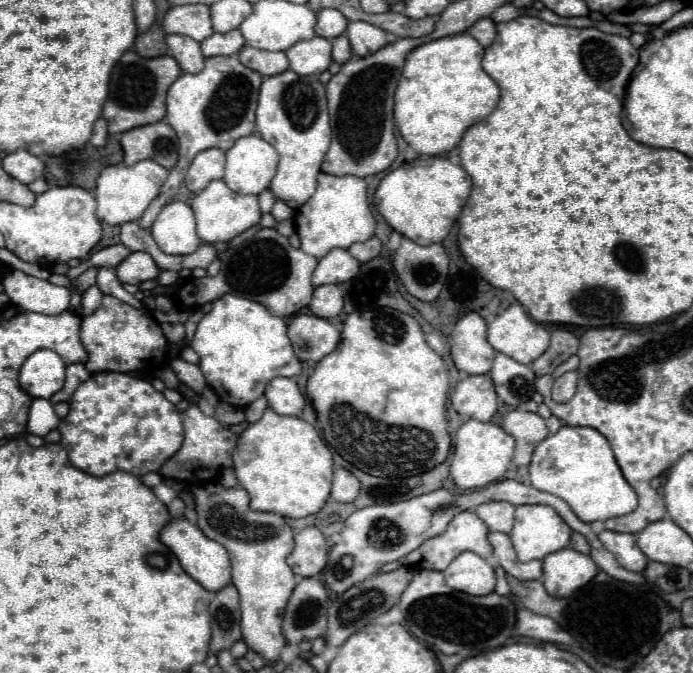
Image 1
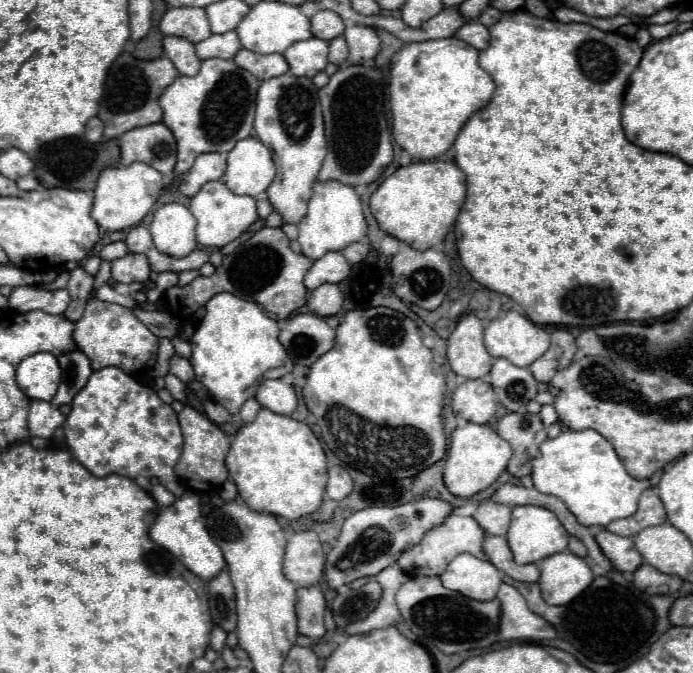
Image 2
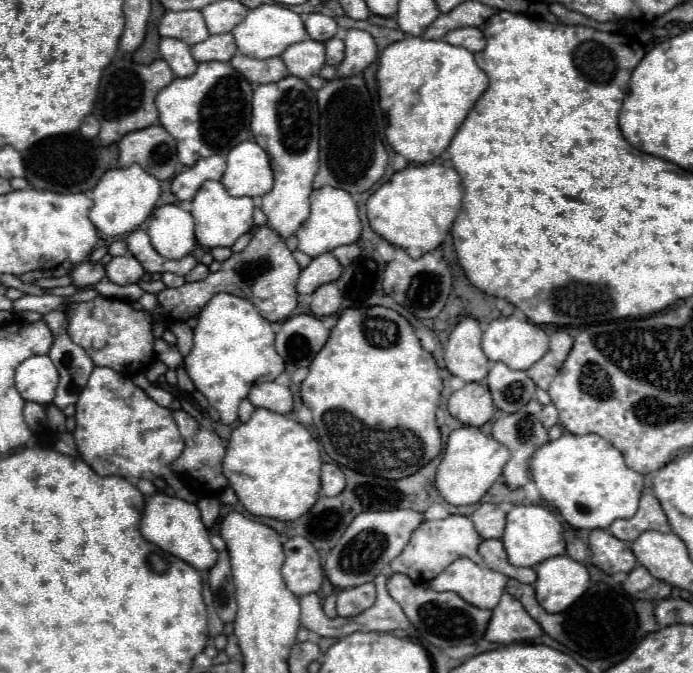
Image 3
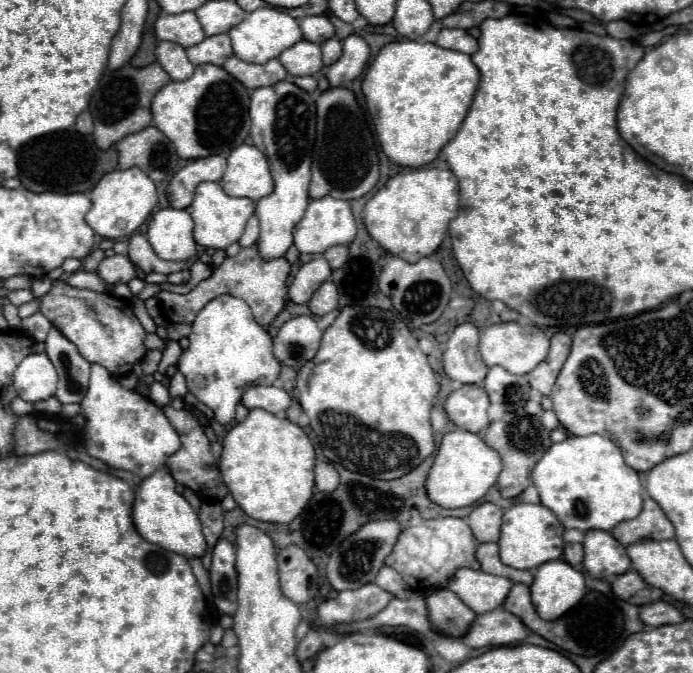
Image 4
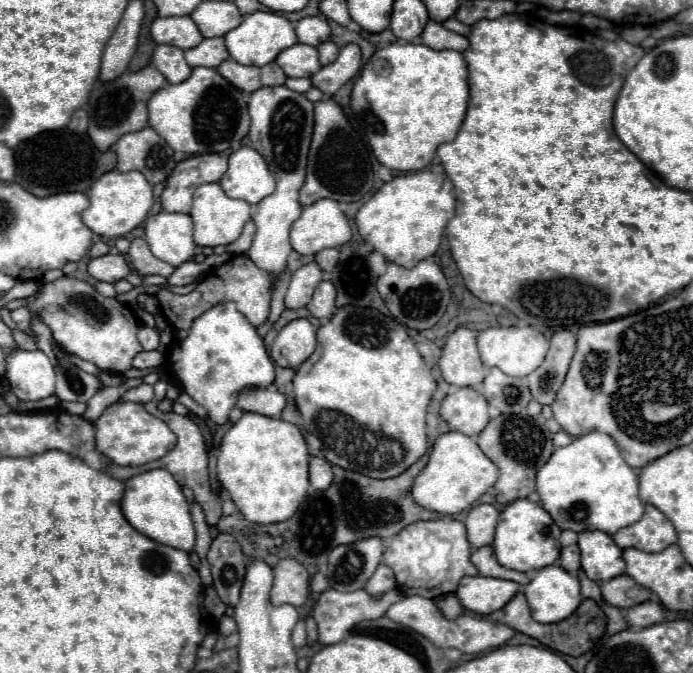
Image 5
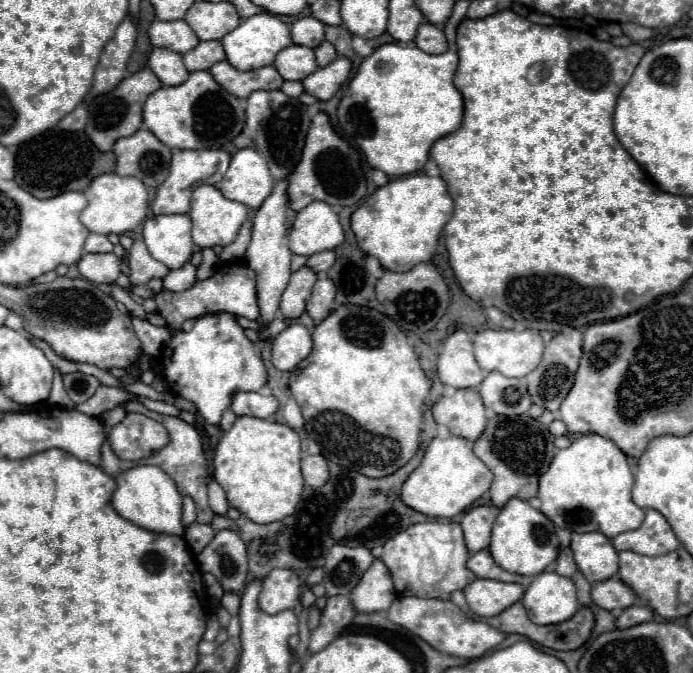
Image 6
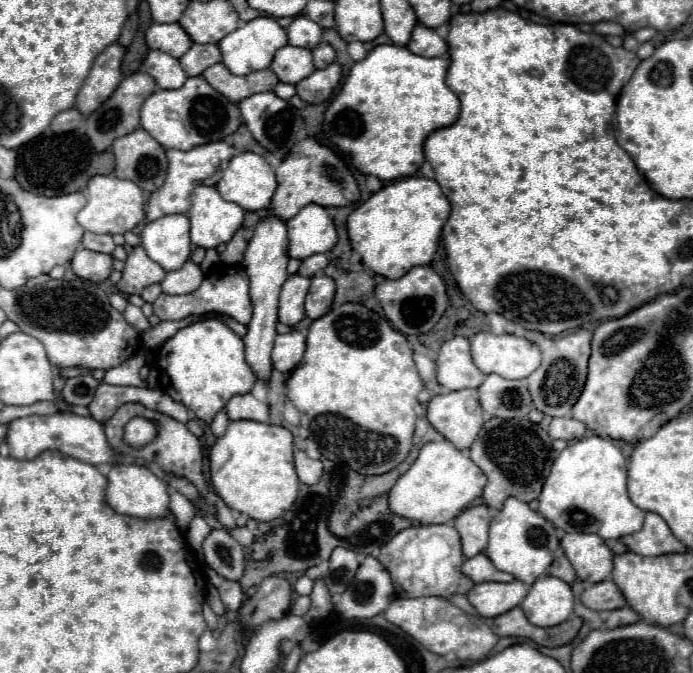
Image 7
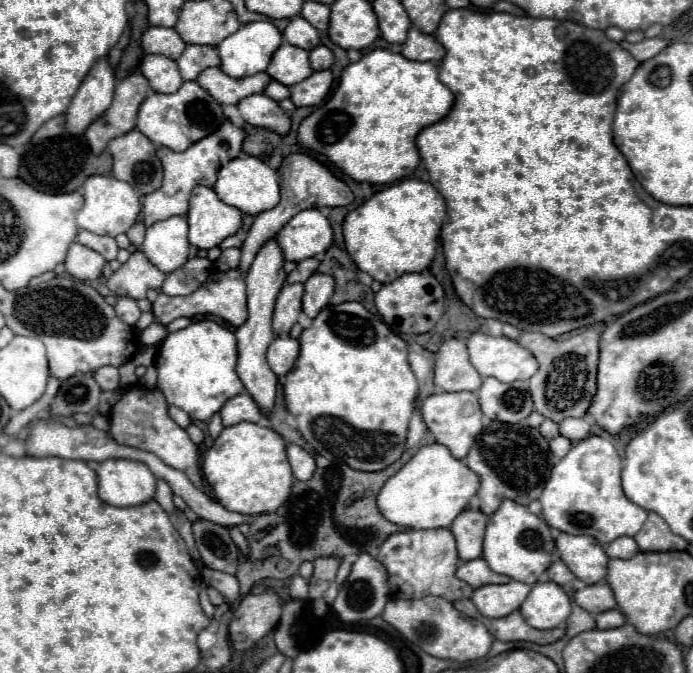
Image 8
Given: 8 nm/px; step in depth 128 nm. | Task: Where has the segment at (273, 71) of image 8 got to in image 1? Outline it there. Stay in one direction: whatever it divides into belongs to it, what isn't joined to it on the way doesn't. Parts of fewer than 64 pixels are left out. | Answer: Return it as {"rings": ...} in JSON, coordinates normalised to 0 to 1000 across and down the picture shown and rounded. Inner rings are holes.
{"rings":[[[456,53],[447,59],[433,59],[413,74],[418,101],[433,113],[465,110],[479,95],[479,65],[476,59]]]}

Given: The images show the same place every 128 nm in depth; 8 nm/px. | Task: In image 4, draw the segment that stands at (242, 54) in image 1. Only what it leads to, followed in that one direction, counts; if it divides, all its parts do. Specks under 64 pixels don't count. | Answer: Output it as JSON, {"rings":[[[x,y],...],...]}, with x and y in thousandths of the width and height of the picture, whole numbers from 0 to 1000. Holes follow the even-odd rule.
{"rings":[[[332,83],[323,92],[323,104],[335,107],[335,113],[341,113],[358,134],[398,125],[398,122],[416,116],[416,107],[410,104],[410,98],[398,86],[387,89],[384,95],[361,95],[361,92],[352,92],[341,83]]]}

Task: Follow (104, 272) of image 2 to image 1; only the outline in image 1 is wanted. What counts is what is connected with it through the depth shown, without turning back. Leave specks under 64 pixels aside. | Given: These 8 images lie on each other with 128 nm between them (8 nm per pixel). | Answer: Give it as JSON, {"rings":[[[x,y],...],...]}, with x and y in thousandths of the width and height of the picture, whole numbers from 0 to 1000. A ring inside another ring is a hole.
{"rings":[[[133,425],[127,428],[121,437],[118,437],[118,470],[130,470],[133,464],[141,461],[144,449],[147,449],[147,434],[141,431],[141,425]]]}

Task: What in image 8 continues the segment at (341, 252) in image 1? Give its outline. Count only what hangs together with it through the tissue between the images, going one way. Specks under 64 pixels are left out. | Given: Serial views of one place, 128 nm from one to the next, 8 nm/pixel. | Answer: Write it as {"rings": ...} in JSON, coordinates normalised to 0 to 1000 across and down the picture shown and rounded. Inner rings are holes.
{"rings":[[[410,422],[410,428],[404,431],[392,475],[398,496],[410,499],[427,481],[430,467],[436,461],[436,437],[439,437],[439,422]]]}

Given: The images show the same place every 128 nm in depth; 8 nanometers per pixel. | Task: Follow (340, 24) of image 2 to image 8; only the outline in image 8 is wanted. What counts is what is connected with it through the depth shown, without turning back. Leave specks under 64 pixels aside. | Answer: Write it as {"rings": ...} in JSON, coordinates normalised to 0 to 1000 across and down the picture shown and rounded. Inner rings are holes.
{"rings":[[[427,24],[418,30],[418,36],[410,45],[410,59],[421,68],[450,74],[462,65],[462,51],[459,45],[436,24]]]}

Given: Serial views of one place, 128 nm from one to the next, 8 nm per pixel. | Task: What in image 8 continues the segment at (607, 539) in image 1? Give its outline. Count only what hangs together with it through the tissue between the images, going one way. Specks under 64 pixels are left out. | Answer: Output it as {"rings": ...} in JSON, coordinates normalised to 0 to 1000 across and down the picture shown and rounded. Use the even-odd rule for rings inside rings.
{"rings":[[[811,790],[802,799],[802,814],[814,838],[820,838],[828,856],[843,862],[846,868],[860,868],[874,856],[877,826],[872,820],[872,811],[860,799]]]}

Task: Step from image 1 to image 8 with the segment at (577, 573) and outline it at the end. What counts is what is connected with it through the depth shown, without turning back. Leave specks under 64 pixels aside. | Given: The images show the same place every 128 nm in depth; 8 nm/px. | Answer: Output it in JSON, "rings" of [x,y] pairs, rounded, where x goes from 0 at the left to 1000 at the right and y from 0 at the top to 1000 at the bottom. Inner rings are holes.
{"rings":[[[773,865],[750,900],[756,921],[776,936],[808,930],[823,915],[823,889],[802,865]]]}

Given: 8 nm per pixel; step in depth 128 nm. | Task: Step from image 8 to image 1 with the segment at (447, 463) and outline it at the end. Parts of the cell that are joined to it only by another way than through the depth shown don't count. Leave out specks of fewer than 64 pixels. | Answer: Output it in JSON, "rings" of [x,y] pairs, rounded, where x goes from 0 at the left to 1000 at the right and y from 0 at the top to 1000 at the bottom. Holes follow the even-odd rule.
{"rings":[[[675,624],[661,636],[655,651],[655,684],[649,692],[649,707],[667,728],[698,725],[730,704],[739,686],[739,675],[742,675],[742,651],[730,645],[719,630]]]}

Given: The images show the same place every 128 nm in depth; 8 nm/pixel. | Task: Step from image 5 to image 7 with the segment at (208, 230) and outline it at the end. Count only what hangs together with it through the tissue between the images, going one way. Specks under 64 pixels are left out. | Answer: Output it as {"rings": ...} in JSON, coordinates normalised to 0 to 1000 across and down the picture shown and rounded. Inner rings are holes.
{"rings":[[[286,273],[277,285],[277,309],[268,315],[277,339],[274,357],[289,368],[326,363],[352,330],[352,312],[326,300],[309,276]]]}

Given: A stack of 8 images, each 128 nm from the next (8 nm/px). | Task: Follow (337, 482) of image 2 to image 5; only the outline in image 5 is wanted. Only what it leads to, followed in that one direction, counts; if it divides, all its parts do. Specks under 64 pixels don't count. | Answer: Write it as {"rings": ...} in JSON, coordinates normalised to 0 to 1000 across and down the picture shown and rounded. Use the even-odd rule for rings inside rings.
{"rings":[[[468,681],[447,684],[447,719],[453,728],[470,728],[479,719],[479,692]]]}

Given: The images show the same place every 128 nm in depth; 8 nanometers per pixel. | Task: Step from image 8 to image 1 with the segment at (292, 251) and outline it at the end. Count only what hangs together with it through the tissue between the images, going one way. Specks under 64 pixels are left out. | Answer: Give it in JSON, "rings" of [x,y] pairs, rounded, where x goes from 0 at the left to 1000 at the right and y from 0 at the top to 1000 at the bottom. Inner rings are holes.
{"rings":[[[459,259],[459,279],[450,294],[427,315],[427,345],[436,360],[436,371],[453,383],[470,380],[479,368],[505,368],[514,360],[525,360],[540,351],[543,327],[531,303],[531,276],[517,262],[479,262]]]}

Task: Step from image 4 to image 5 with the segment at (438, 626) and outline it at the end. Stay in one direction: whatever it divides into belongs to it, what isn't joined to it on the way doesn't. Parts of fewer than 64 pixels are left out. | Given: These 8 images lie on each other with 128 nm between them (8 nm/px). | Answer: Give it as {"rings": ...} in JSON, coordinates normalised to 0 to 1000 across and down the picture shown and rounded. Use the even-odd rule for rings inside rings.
{"rings":[[[649,880],[649,883],[641,883],[638,889],[632,889],[629,897],[632,897],[635,909],[638,909],[646,921],[658,921],[658,918],[664,918],[664,915],[670,912],[670,903],[667,903],[664,892],[661,892],[658,883],[652,883],[652,880]]]}

